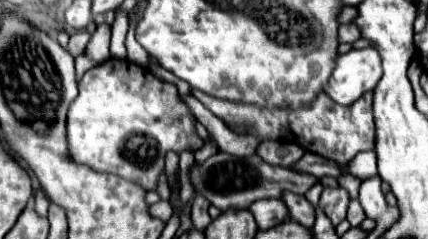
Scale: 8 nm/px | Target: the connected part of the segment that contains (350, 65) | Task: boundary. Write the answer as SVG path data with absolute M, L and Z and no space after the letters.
M370 47L368 49L352 49L344 55L338 55L336 67L334 67L330 79L326 81L324 93L338 105L352 105L364 93L372 91L374 85L380 81L380 77L382 77L382 65L380 65L378 53L374 53L374 49L370 49Z

